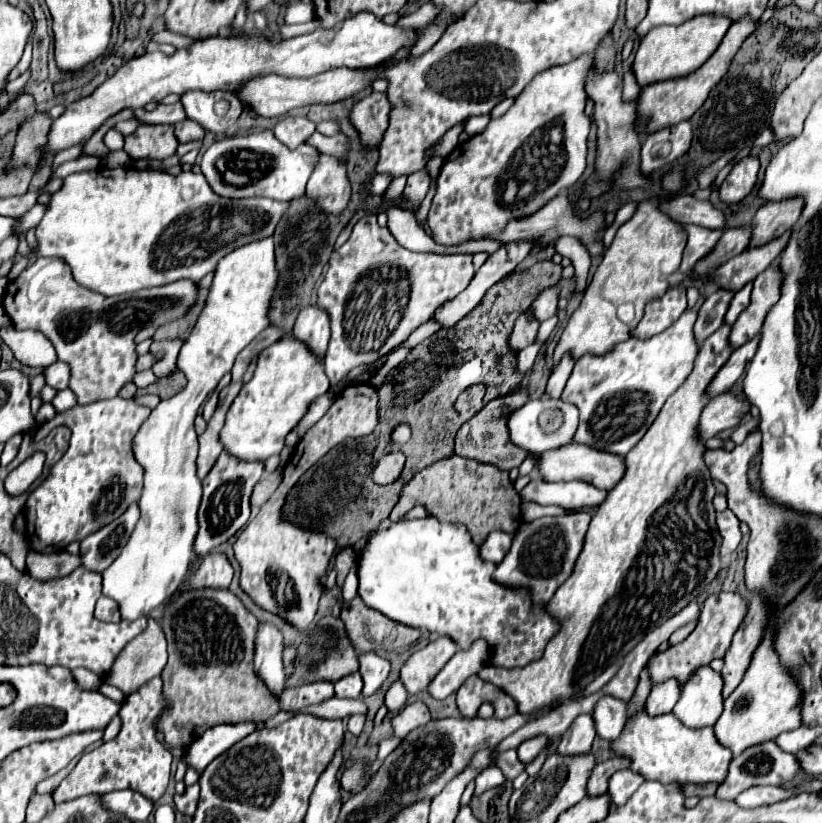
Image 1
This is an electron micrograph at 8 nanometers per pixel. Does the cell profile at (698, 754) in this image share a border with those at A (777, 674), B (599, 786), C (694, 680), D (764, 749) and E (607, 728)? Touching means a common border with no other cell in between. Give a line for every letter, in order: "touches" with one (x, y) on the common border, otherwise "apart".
A: touches (721, 743)
B: touches (625, 758)
C: touches (687, 725)
D: touches (727, 771)
E: touches (620, 732)

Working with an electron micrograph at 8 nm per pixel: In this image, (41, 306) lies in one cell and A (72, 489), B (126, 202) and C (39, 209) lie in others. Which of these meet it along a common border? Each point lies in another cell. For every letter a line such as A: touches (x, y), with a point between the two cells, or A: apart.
A: touches (97, 399)
B: touches (101, 292)
C: apart

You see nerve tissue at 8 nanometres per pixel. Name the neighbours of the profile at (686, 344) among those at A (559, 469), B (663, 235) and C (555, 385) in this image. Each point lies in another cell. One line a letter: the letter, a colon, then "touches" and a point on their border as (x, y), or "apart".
A: touches (598, 448)
B: touches (606, 352)
C: touches (567, 379)

